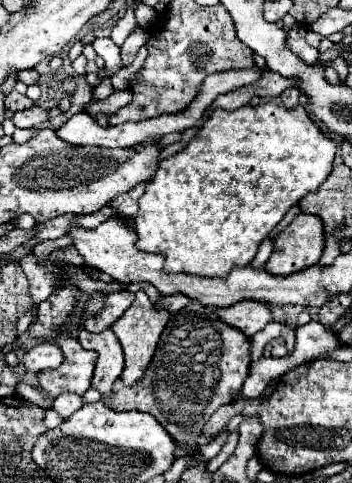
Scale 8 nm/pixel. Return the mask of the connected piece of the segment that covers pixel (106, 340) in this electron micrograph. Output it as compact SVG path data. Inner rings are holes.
M79 326L79 342L87 350L97 350L97 366L91 380L91 386L103 394L103 398L109 398L113 392L113 382L123 372L123 350L113 334L113 330L103 330L99 334L85 330L85 326Z

